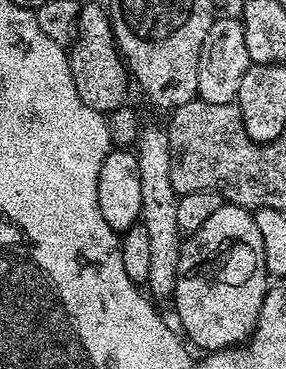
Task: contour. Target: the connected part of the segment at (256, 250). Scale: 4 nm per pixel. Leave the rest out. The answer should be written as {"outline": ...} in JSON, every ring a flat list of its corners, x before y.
{"outline":[[225,202,223,207,207,219,202,229,183,240,178,269,180,276,176,279,174,304,176,303,176,315,184,326,183,334,187,342,193,348,201,347,201,352,204,353,224,351,227,347,239,347,247,343,256,330,262,301,270,286,266,257,262,253,262,233,258,233,255,214,247,207]]}

